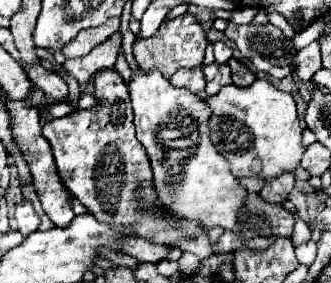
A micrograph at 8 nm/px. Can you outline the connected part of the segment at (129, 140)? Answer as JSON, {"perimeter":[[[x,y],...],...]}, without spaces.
{"perimeter":[[[100,70],[94,76],[94,98],[98,104],[90,110],[76,110],[66,118],[54,118],[42,127],[42,136],[50,142],[54,160],[58,164],[58,174],[64,182],[64,186],[70,190],[70,194],[80,200],[90,214],[94,214],[98,220],[106,220],[108,224],[116,224],[116,228],[130,226],[138,236],[158,242],[158,244],[170,244],[172,248],[192,252],[200,260],[208,258],[212,254],[212,246],[208,242],[206,232],[200,228],[200,224],[192,224],[188,220],[164,220],[164,210],[156,202],[156,192],[152,184],[152,170],[148,164],[148,156],[142,148],[142,144],[136,140],[134,124],[132,124],[132,106],[128,98],[128,86],[122,80],[122,76],[116,70]]]}

